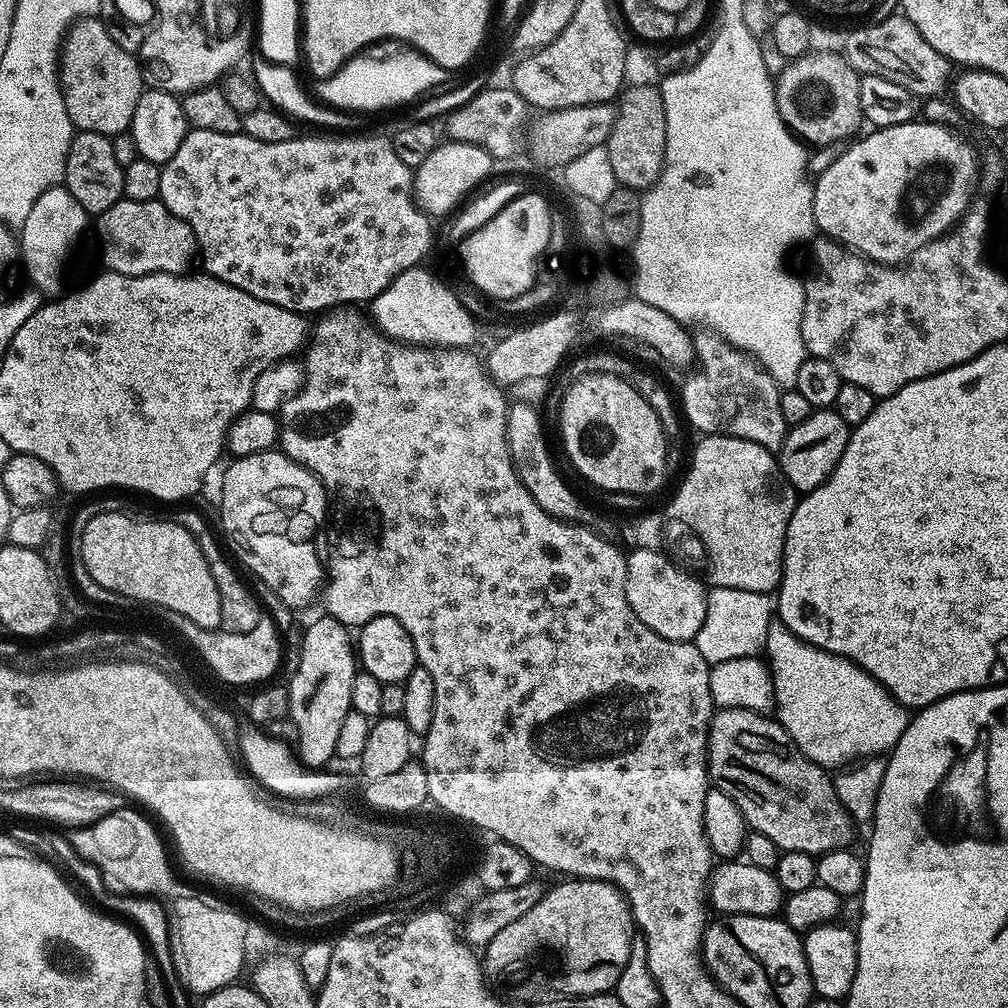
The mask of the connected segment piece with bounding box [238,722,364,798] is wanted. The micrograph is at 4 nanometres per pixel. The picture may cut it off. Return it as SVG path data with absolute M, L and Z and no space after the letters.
M250 722L243 723L239 727L239 750L251 774L262 784L261 787L282 796L292 798L329 797L338 794L336 792L340 790L352 790L358 785L361 787L364 782L360 774L332 773L325 768L306 767L285 741L276 740Z

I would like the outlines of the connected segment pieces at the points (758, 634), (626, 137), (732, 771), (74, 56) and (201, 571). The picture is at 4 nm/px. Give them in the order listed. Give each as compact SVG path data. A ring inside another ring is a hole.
M711 587L702 630L692 642L710 666L733 658L761 655L775 610L773 597L769 593L737 590L733 587Z
M656 84L628 86L615 105L616 117L606 145L608 161L617 185L633 190L647 190L660 177L666 154L666 110Z
M722 708L713 715L711 724L708 725L708 775L711 783L722 794L730 794L738 802L738 810L742 810L744 820L748 823L749 829L753 832L766 834L770 842L774 842L780 847L781 852L805 852L817 858L824 856L827 852L833 852L839 848L848 848L851 845L852 835L855 834L857 825L854 819L844 808L842 802L836 796L833 777L820 764L815 764L808 760L802 750L786 734L786 730L771 715L762 712L751 712L741 708Z
M80 18L68 28L60 46L58 75L60 93L64 96L66 114L70 114L73 129L97 132L109 138L127 133L131 129L134 106L138 106L138 98L146 91L144 74L137 57L122 50L122 46L118 46L114 38L110 38L103 19Z
M127 511L102 513L90 518L79 538L81 560L93 584L126 595L132 602L141 600L144 604L157 604L176 616L190 618L203 628L220 628L222 602L218 598L218 586L210 566L198 546L198 542L185 528L176 525L170 518L164 520L135 520Z

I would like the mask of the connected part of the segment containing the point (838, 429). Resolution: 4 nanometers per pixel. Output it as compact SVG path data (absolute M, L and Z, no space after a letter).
M814 410L810 418L806 418L806 422L789 427L784 435L784 443L778 449L778 459L784 476L797 493L810 493L828 480L828 475L834 470L834 466L838 466L846 450L849 435L850 425L842 422L842 418L834 410Z

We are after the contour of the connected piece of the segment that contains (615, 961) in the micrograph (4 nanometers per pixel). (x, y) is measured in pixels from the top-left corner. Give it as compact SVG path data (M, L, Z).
M568 878L563 881L565 884L556 884L553 888L549 887L543 898L538 902L538 906L534 906L526 914L522 914L522 918L515 920L511 926L505 926L497 936L486 946L488 953L483 953L482 967L489 977L501 976L504 980L512 980L517 976L518 979L524 980L531 974L536 980L544 980L544 984L548 988L553 988L553 993L563 994L564 996L589 996L590 994L598 994L599 992L611 992L615 989L618 978L622 974L622 970L626 966L626 962L630 958L630 950L632 949L632 939L638 934L636 921L632 918L632 907L628 905L628 899L624 893L616 887L615 884L608 884L604 880L582 880L579 878Z

